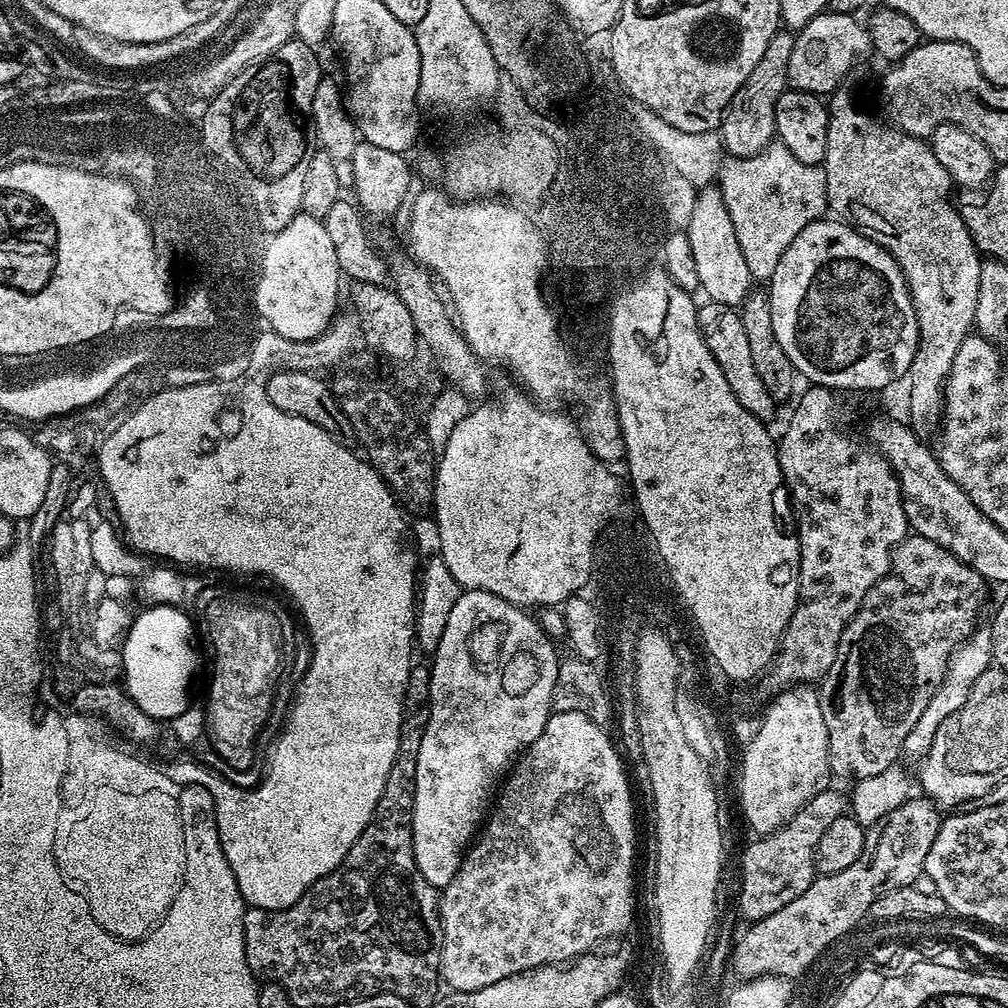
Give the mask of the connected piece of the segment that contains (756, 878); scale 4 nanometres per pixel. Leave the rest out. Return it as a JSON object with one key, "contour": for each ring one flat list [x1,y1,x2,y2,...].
{"contour":[[829,786,823,792,814,794,814,798,807,800,802,806,802,810,798,810,798,814,794,814,794,818,788,821,783,828,761,835,745,850,744,873,740,876,740,912,745,916,745,921,755,922,774,914,774,910,782,910,782,906,786,906,786,902,794,902,794,898,798,898,798,894,802,894,811,886,817,875,818,838,822,838,826,826,830,826,830,822,834,822,834,818,845,815,846,812,846,796,835,792,834,788]]}

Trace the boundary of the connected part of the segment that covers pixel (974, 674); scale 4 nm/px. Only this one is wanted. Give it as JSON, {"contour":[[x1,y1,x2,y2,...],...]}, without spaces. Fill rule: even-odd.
{"contour":[[980,626,956,648,954,654,948,660,946,674,939,684,938,690,930,698,930,703,922,712,918,722,914,724,914,729,910,730,903,742,902,752,905,757,917,756,923,758,927,756,930,746,933,745,934,734,937,733,938,726,941,722,952,713,959,712,969,697,970,690,973,688,974,682,982,673,991,665,992,659,992,631,989,627]]}

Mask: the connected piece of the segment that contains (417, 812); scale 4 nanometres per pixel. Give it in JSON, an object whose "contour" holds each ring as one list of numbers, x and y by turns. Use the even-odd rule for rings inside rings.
{"contour":[[464,590,430,660,430,714,422,746,418,746,412,833,418,870,438,890,443,890,458,874,460,863,489,815,498,785,524,749,542,734,554,711,553,696,562,660,556,657,557,645,540,629,539,619,524,612,527,611,523,607,489,592]]}

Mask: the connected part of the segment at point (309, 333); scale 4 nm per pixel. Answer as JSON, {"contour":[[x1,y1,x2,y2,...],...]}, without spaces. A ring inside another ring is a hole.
{"contour":[[303,214,293,217,284,228,284,236,270,246,268,277,264,279,263,305,265,313,270,315,270,320,277,326,278,334,287,333,287,338,315,341,330,328,336,312,336,299,342,296,342,273,338,254,334,252,334,242,330,242,330,234,324,229,324,221,316,220,313,216]]}

